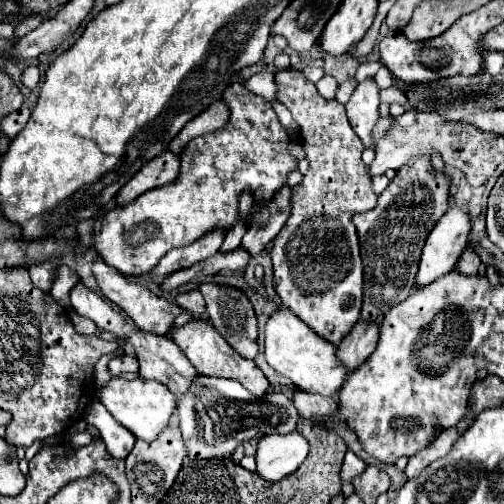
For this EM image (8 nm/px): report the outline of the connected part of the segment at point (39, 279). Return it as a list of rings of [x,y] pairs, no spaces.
[[[47,261],[47,263],[41,263],[41,265],[29,265],[33,283],[35,283],[39,289],[45,289],[45,291],[51,289],[55,269],[57,269],[57,267],[55,267],[53,263],[49,263],[49,261]]]

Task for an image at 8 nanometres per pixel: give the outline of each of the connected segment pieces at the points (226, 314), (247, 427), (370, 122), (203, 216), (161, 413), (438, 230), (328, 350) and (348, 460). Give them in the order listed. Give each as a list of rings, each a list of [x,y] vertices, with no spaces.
[[[199,283],[199,291],[205,297],[205,305],[207,305],[207,315],[209,321],[213,323],[213,327],[225,337],[225,341],[243,357],[247,359],[255,359],[257,355],[257,317],[255,317],[255,309],[251,305],[251,301],[247,299],[247,295],[243,291],[239,291],[237,287],[229,287],[229,285],[217,285],[217,283]]]
[[[199,375],[187,389],[185,395],[177,399],[177,413],[179,413],[179,427],[187,445],[189,459],[211,459],[211,457],[229,457],[245,439],[259,437],[259,427],[269,427],[273,433],[291,433],[297,427],[295,407],[289,397],[283,393],[269,393],[265,397],[251,397],[243,385],[231,379],[219,379],[219,377],[207,377]]]
[[[367,79],[357,85],[345,109],[353,131],[361,137],[365,147],[371,147],[371,129],[379,119],[379,87],[375,85],[375,81]]]
[[[231,83],[223,93],[223,101],[229,105],[231,111],[229,121],[221,129],[187,143],[181,153],[181,173],[175,183],[151,189],[139,195],[135,201],[127,205],[117,205],[97,219],[93,227],[93,247],[107,265],[117,269],[125,277],[149,273],[165,253],[175,247],[191,245],[195,239],[211,229],[229,229],[237,219],[237,201],[245,189],[251,189],[255,203],[267,201],[281,185],[285,185],[287,173],[297,167],[297,159],[291,157],[287,151],[289,135],[285,133],[285,129],[277,121],[275,111],[263,97],[247,91],[243,83]]]
[[[113,377],[99,395],[99,401],[107,407],[107,411],[123,425],[127,427],[135,437],[145,439],[145,441],[153,441],[169,423],[169,417],[175,411],[175,395],[157,381],[147,381],[147,379],[121,379],[121,377]]]
[[[453,203],[449,205],[449,209],[445,211],[445,215],[437,221],[437,225],[433,227],[433,231],[429,233],[425,247],[423,247],[423,255],[419,261],[419,273],[417,273],[417,285],[429,285],[431,281],[447,275],[449,271],[455,269],[455,261],[459,259],[459,255],[463,253],[463,249],[469,243],[469,233],[471,233],[471,219],[469,219],[469,211],[463,203]]]
[[[279,307],[279,311],[267,321],[265,359],[275,371],[289,377],[297,389],[327,397],[339,395],[349,373],[349,369],[345,369],[337,359],[337,347],[323,341],[323,337],[319,337],[313,329],[307,329],[307,325],[303,325],[303,321],[299,321],[299,317],[295,317],[295,313],[291,313],[287,307]]]
[[[347,451],[343,467],[341,467],[341,479],[349,483],[353,477],[361,475],[365,469],[367,469],[367,463],[363,459],[359,459],[353,451]]]

